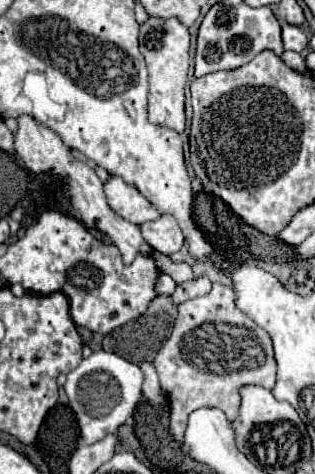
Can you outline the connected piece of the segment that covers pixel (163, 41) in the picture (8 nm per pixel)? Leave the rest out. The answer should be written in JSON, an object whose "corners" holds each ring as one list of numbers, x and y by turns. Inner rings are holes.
{"corners":[[148,19,140,25,140,51,146,59,150,75,150,93,148,93,148,121,174,129,178,133,186,127,184,117,184,87,190,63,190,33,178,19]]}

